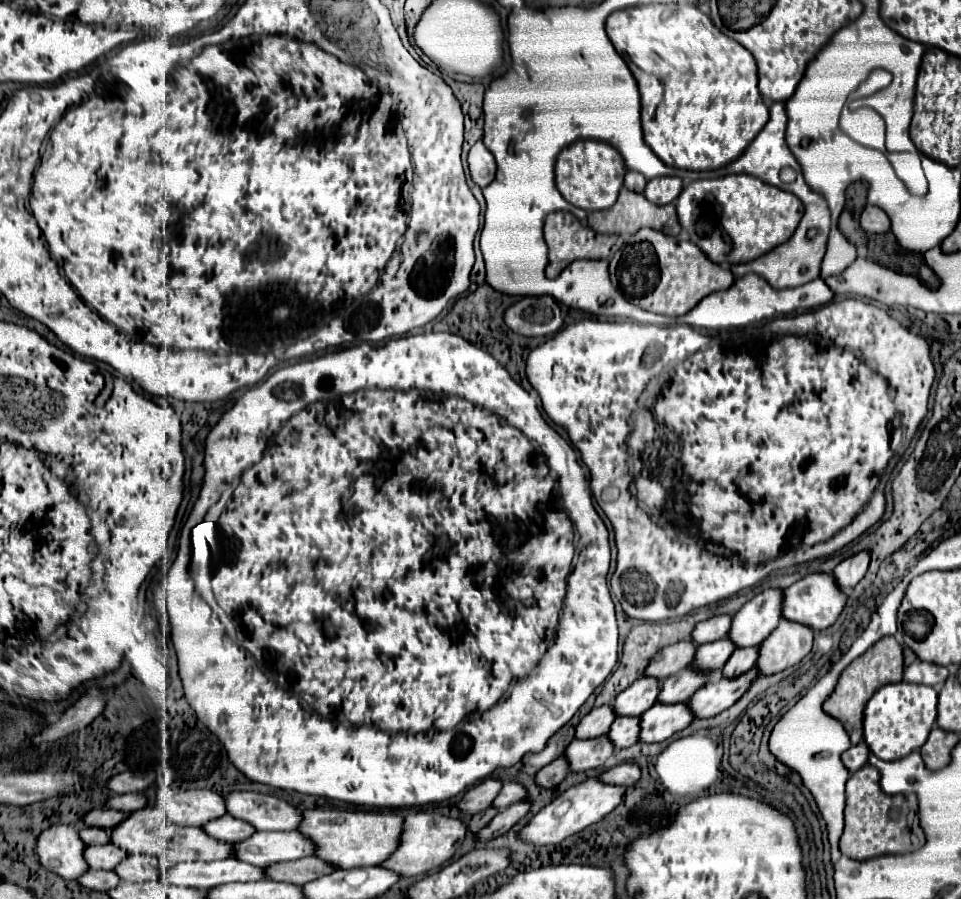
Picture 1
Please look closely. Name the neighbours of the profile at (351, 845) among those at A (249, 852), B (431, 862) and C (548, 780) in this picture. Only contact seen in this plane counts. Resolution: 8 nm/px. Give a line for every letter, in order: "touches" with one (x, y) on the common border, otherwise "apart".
A: touches (311, 839)
B: touches (399, 842)
C: apart

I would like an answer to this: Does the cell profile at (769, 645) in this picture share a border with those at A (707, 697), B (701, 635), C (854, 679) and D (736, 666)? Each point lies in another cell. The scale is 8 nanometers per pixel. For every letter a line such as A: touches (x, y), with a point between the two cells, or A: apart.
A: touches (758, 670)
B: apart
C: apart
D: touches (757, 655)

